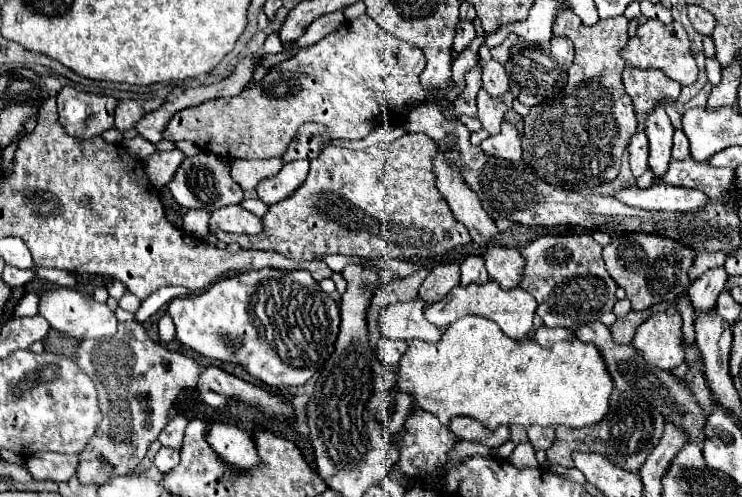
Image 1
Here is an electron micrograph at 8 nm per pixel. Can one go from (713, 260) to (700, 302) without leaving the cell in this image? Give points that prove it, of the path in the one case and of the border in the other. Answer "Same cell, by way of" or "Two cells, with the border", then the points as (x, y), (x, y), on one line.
Two cells, with the border (690, 282), (695, 282), (695, 279), (698, 279), (699, 277), (701, 277), (701, 275), (706, 274), (707, 271), (715, 270), (717, 267), (723, 266)

